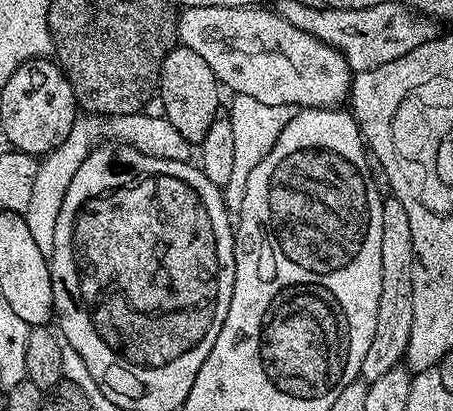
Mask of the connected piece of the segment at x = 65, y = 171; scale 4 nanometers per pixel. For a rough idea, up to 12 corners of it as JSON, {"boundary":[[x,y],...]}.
{"boundary":[[79,117],[37,164],[24,217],[39,253],[55,245],[55,217],[75,169],[103,133]]}

